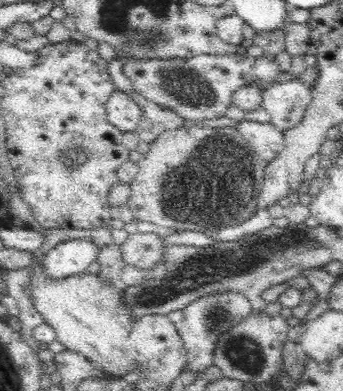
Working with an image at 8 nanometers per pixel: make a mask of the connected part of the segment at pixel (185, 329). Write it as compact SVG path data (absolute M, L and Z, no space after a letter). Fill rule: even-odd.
M216 293L216 295L206 295L182 309L184 317L178 326L178 333L184 340L186 346L186 356L188 356L188 366L186 371L204 372L212 366L212 353L218 343L218 337L226 333L230 327L237 326L244 322L252 313L250 301L240 293Z

